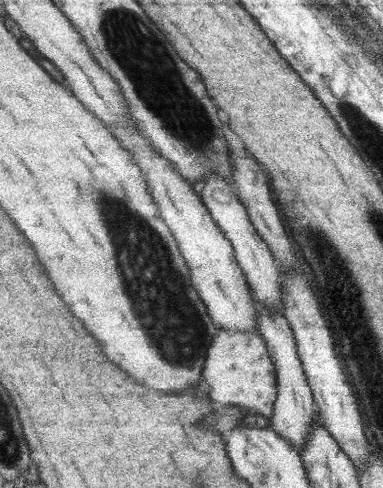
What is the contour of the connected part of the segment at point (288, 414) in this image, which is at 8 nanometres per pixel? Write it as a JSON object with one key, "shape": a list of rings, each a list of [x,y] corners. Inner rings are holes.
{"shape":[[[259,302],[258,317],[261,335],[266,339],[268,350],[278,372],[278,400],[274,415],[270,418],[271,429],[300,448],[307,446],[310,434],[315,430],[315,421],[319,418],[320,410],[299,357],[294,330],[283,312],[267,310],[262,302]]]}

